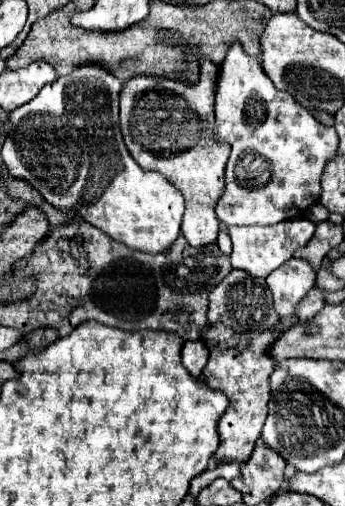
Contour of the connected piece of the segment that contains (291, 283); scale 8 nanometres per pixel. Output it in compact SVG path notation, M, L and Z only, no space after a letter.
M291 258L291 262L285 262L275 270L275 274L267 276L267 286L273 294L273 306L279 314L279 332L297 322L295 308L311 290L311 286L315 286L315 276L315 268L301 258Z

